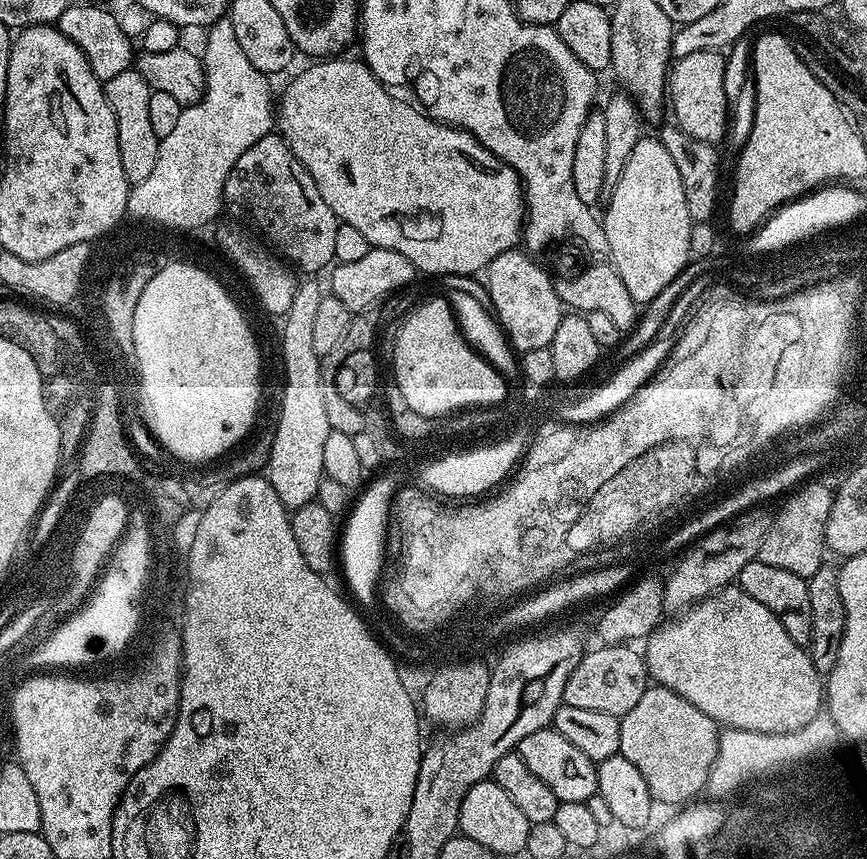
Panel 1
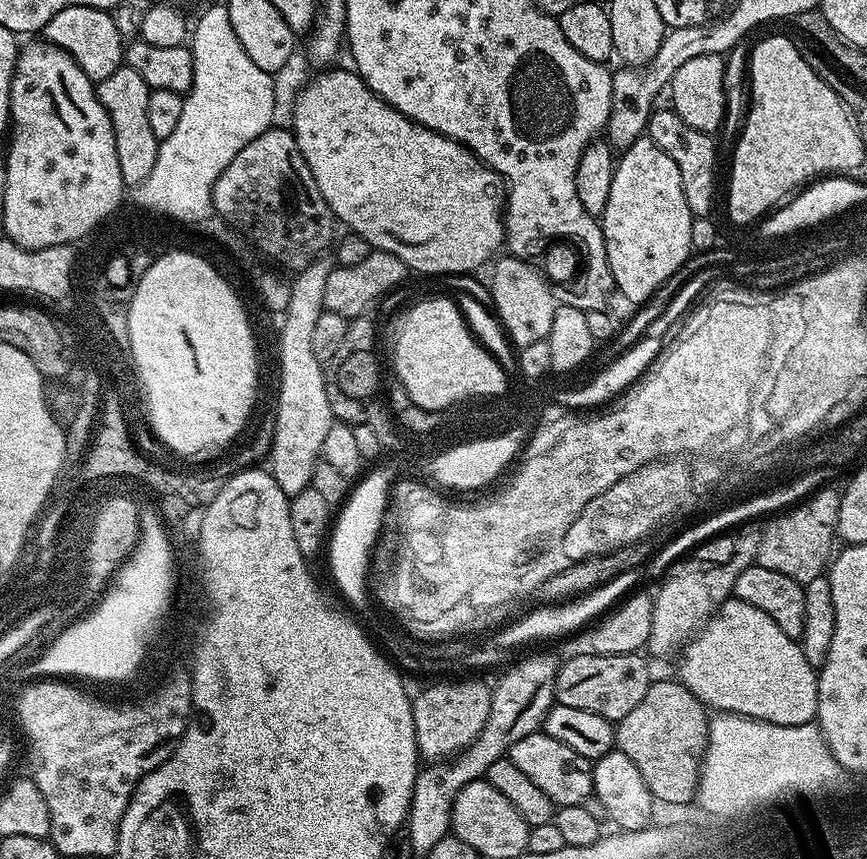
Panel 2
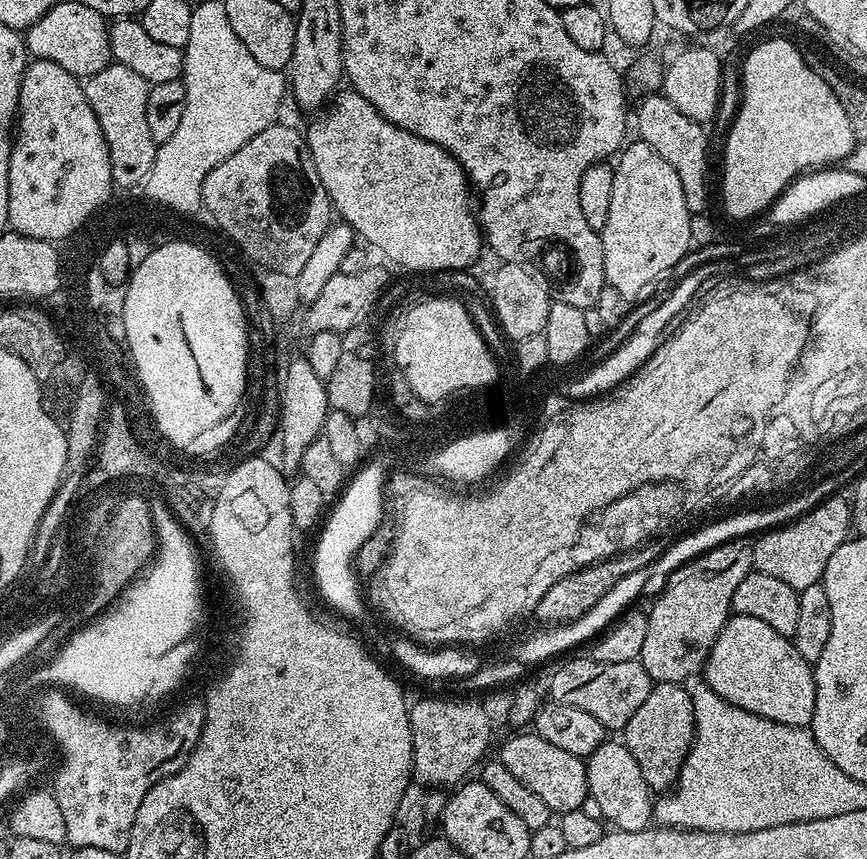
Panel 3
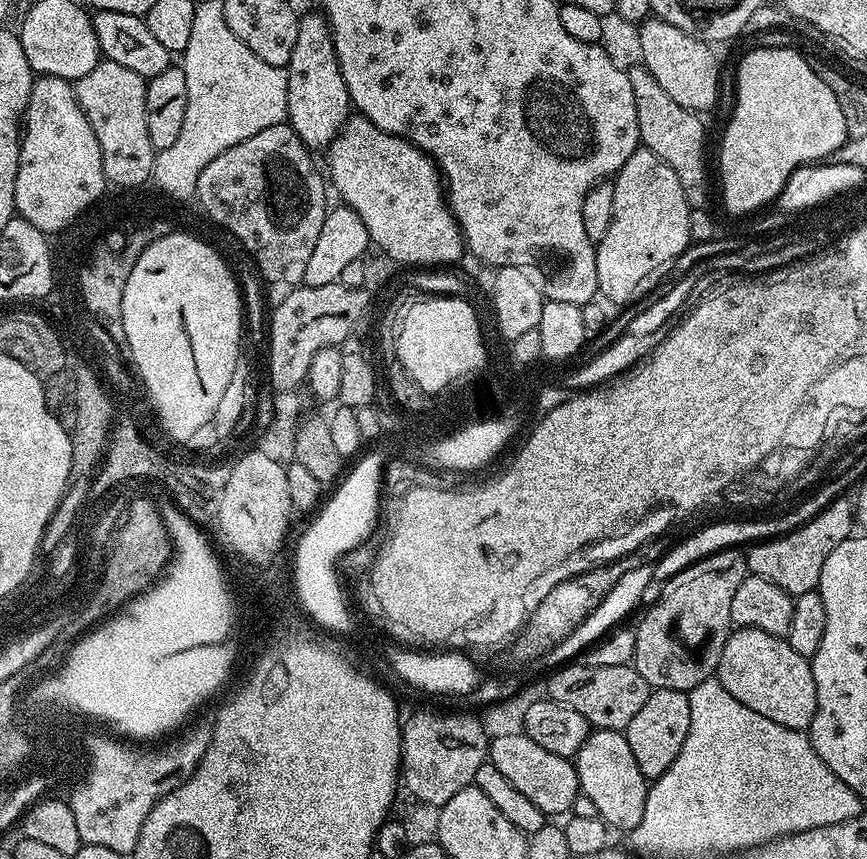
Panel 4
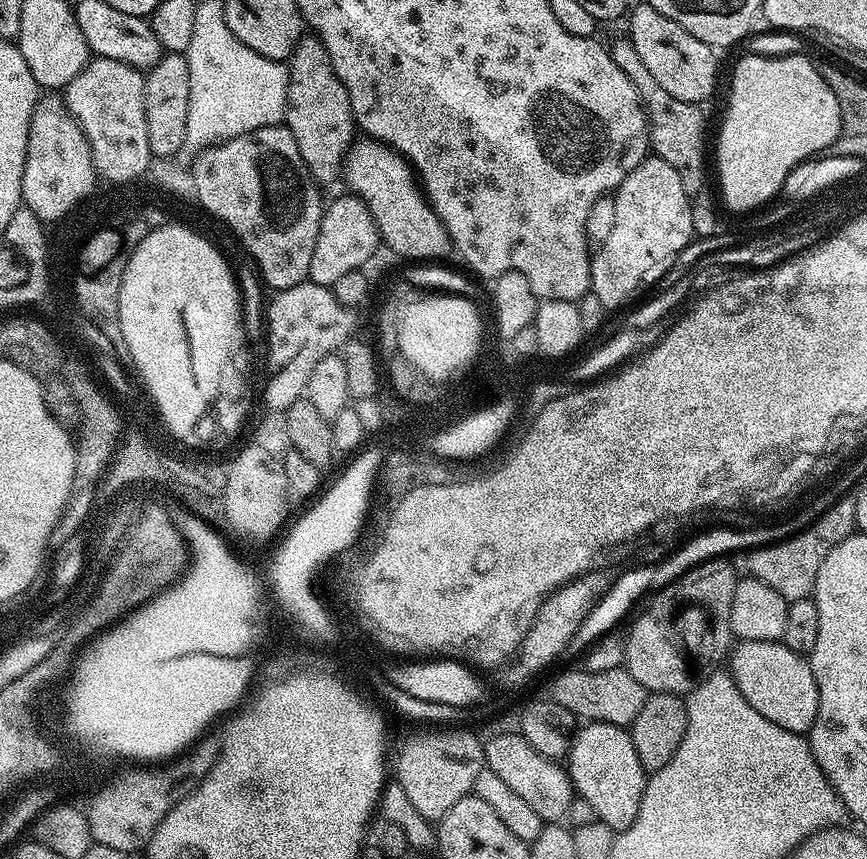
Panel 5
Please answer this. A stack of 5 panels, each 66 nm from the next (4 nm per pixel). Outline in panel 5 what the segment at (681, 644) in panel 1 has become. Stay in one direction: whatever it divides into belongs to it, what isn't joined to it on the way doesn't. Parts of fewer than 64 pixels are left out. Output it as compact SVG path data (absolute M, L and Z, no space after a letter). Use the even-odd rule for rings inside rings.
M741 640L731 649L730 671L738 690L742 690L742 698L762 714L762 718L770 718L774 726L782 726L782 730L807 734L812 730L812 723L818 714L818 686L814 682L811 663L805 657L794 654L783 642L771 640Z

